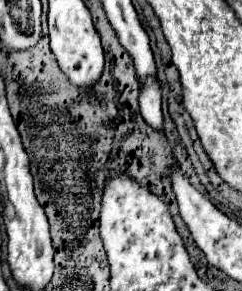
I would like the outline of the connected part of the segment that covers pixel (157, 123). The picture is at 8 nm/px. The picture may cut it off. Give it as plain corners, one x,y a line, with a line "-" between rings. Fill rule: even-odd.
143,79
143,89
139,95
139,105
141,105
141,115
143,119
155,127
163,129
163,113
161,113
161,85
155,79

